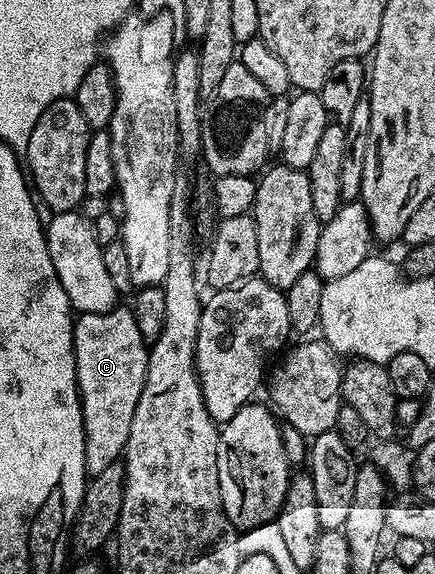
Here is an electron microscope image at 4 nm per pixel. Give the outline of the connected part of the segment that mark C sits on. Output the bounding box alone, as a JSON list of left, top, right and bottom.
[74,307,148,477]

